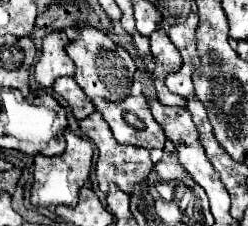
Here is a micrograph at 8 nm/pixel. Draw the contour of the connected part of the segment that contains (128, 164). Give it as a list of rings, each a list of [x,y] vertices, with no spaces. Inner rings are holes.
[[[93,112],[91,116],[79,120],[79,128],[81,128],[81,132],[83,132],[83,134],[97,146],[97,150],[99,150],[99,158],[97,158],[97,164],[95,164],[95,178],[97,178],[97,182],[99,182],[99,190],[101,190],[101,192],[107,194],[109,184],[115,184],[115,186],[119,186],[123,192],[131,194],[131,192],[133,192],[133,186],[139,184],[139,182],[143,182],[143,178],[147,178],[147,174],[151,172],[151,166],[153,166],[153,162],[151,162],[151,158],[149,158],[149,150],[143,150],[143,148],[139,148],[139,146],[119,144],[119,142],[113,138],[107,122],[101,118],[99,112]]]

